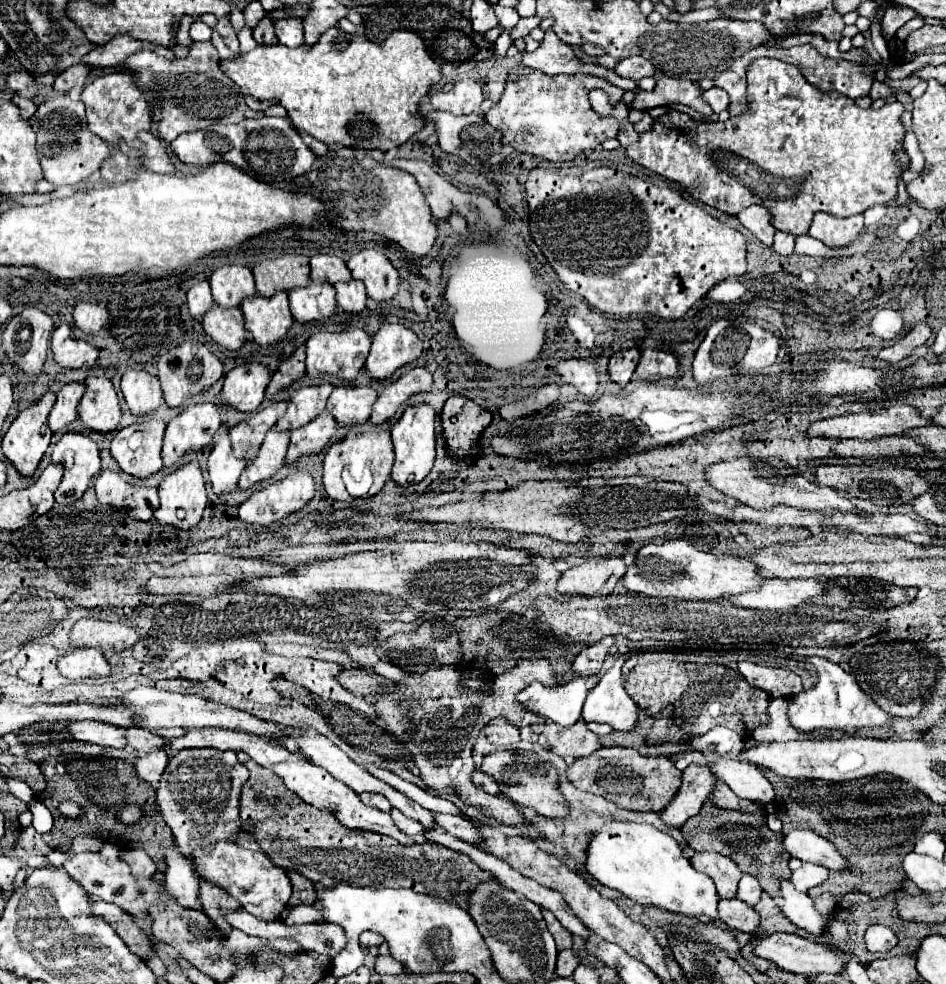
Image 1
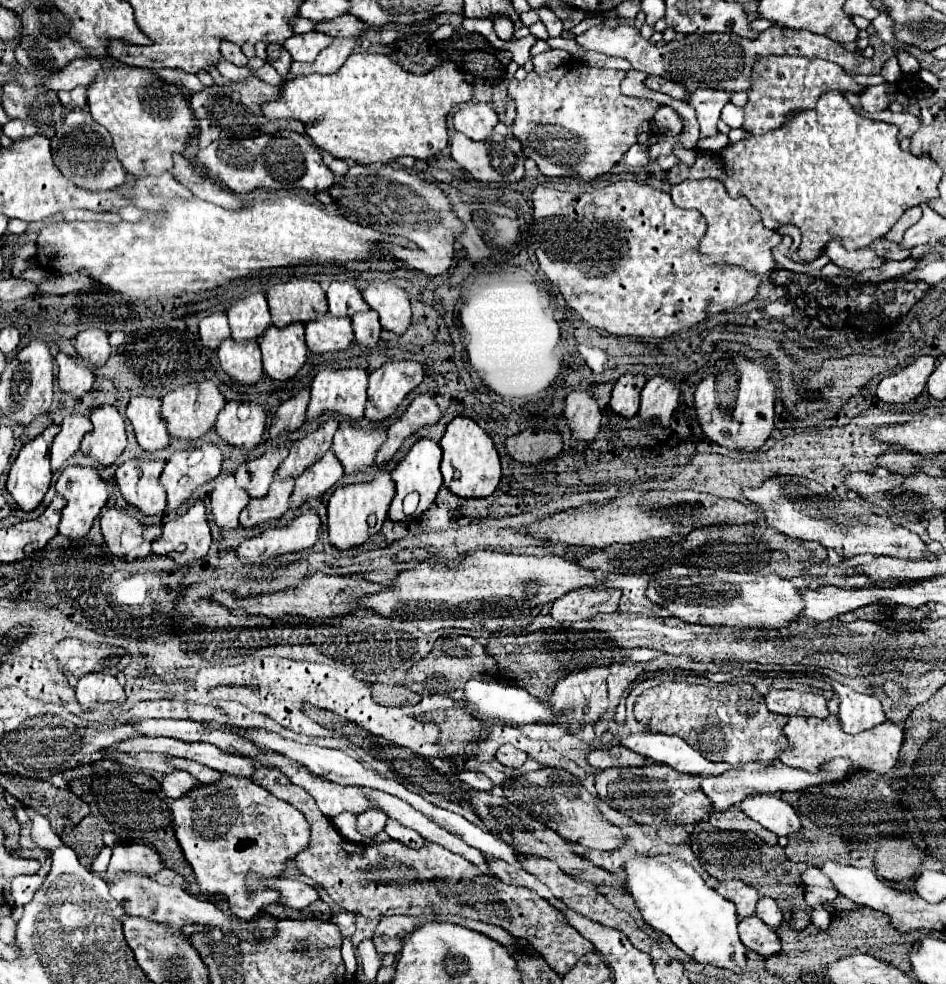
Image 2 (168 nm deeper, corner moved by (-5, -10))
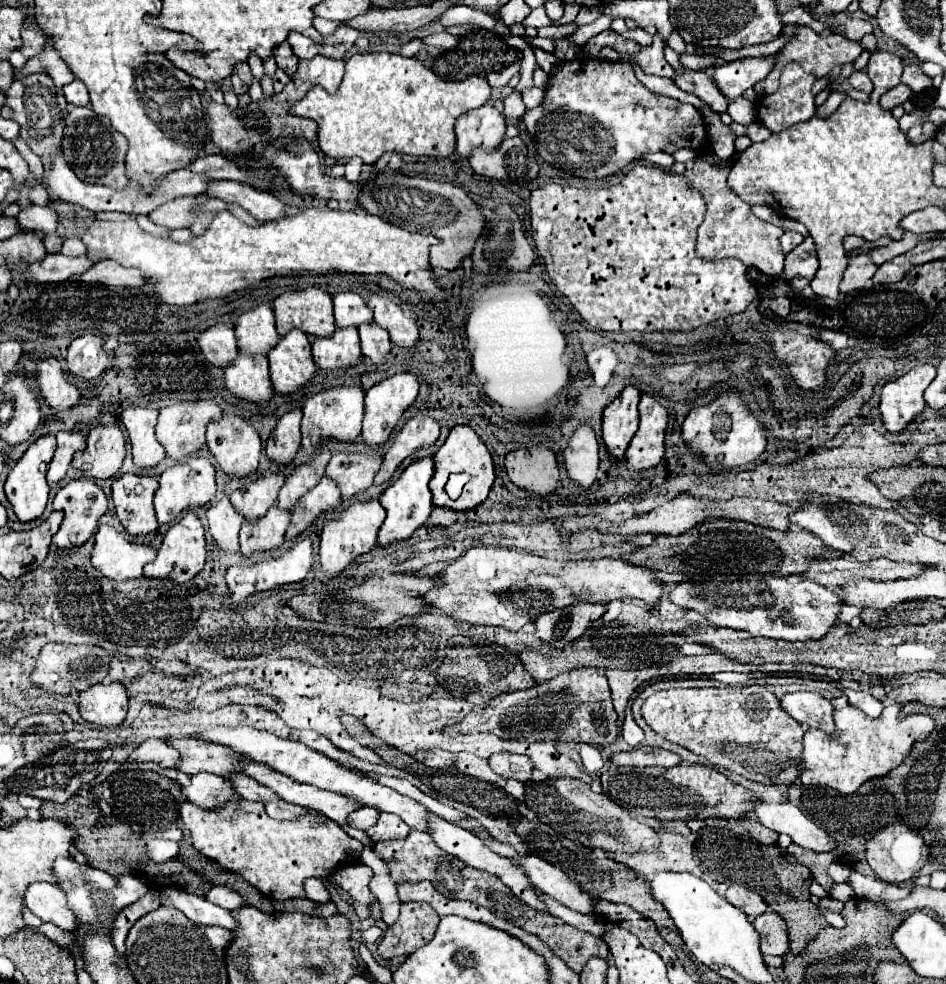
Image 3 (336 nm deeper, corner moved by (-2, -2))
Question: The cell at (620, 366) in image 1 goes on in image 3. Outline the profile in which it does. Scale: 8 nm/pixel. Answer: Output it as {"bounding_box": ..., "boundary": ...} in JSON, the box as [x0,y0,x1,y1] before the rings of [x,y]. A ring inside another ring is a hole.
{"bounding_box":[603,386,639,460],"boundary":[[[627,386],[619,398],[615,398],[603,412],[603,442],[613,460],[623,460],[625,450],[637,432],[639,392]]]}

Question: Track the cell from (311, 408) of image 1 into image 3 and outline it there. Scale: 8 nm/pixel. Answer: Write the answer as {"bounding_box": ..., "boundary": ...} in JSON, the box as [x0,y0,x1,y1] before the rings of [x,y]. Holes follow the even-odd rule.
{"bounding_box":[277,452,331,510],"boundary":[[[321,452],[317,456],[313,456],[311,464],[305,466],[297,466],[293,470],[293,474],[285,480],[285,486],[279,492],[279,500],[277,506],[281,510],[293,510],[295,504],[311,490],[319,484],[319,480],[325,476],[325,466],[329,464],[331,454],[329,452]]]}

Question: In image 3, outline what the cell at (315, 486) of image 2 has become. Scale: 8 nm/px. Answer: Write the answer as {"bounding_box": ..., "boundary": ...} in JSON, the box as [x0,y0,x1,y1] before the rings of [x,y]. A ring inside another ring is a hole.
{"bounding_box":[287,478,341,540],"boundary":[[[323,478],[293,510],[291,514],[291,524],[287,530],[287,540],[295,540],[297,536],[305,534],[311,524],[323,514],[323,512],[333,512],[341,504],[339,488],[331,484],[327,478]]]}

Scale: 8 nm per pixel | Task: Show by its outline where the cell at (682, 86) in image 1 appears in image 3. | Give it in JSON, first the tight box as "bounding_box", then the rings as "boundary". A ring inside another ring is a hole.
{"bounding_box":[711,56,775,98],"boundary":[[[761,56],[761,58],[741,58],[735,62],[727,62],[717,66],[711,76],[717,82],[719,90],[727,98],[739,98],[745,90],[753,88],[761,82],[773,68],[775,56]]]}

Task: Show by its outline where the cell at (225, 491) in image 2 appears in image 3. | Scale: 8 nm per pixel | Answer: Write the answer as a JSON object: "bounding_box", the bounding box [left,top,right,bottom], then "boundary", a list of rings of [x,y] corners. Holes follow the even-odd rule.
{"bounding_box":[207,496,245,552],"boundary":[[[225,496],[209,506],[207,522],[213,540],[223,552],[239,552],[239,530],[245,520],[231,508],[231,502]]]}

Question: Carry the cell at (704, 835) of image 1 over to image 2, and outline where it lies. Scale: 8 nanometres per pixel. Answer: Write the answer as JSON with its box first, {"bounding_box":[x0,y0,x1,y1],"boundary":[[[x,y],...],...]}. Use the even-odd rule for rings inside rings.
{"bounding_box":[690,820,812,930],"boundary":[[[700,820],[694,824],[694,832],[690,834],[690,846],[698,862],[710,876],[718,880],[740,878],[748,886],[756,888],[762,896],[770,896],[778,904],[784,904],[780,912],[784,914],[784,920],[790,922],[790,926],[794,926],[796,930],[802,930],[810,924],[812,908],[804,902],[804,886],[800,880],[806,864],[796,864],[788,860],[782,846],[770,846],[760,836],[750,832],[722,832],[714,828],[708,820]]]}

